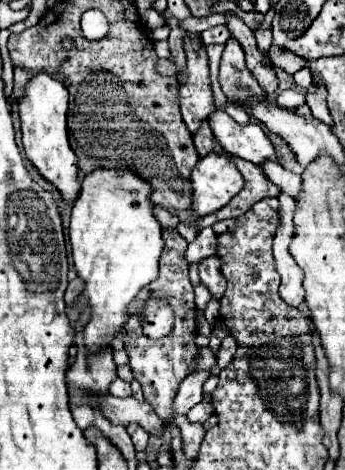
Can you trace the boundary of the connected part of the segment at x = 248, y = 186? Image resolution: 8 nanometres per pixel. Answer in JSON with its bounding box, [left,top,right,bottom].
[197,155,279,229]

